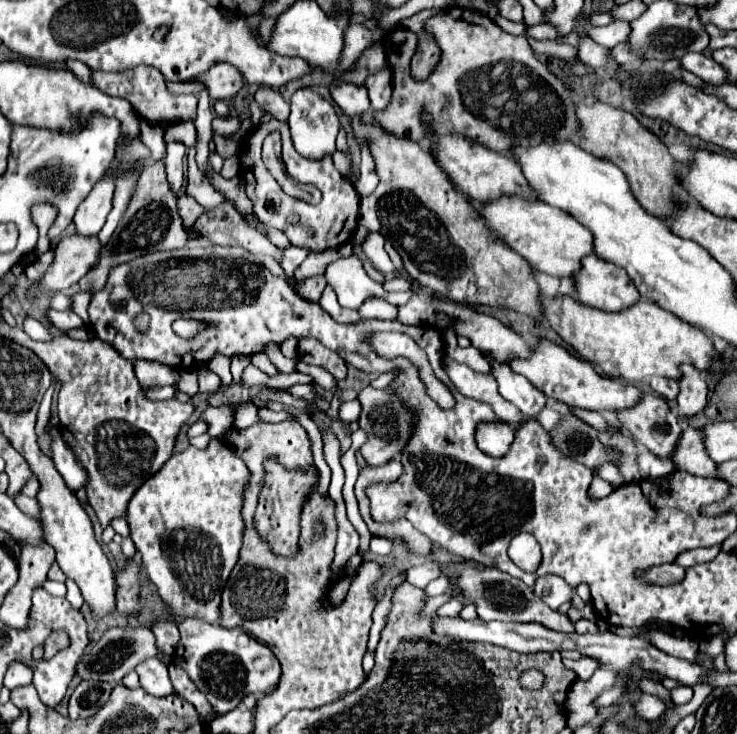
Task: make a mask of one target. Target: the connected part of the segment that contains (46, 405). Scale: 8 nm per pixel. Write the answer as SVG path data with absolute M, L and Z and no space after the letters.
M53 379L51 386L44 394L41 405L39 406L39 411L37 414L37 423L36 423L36 427L35 427L35 431L36 431L36 434L38 437L41 436L45 425L49 421L52 397L53 397L53 393L54 393L54 390L55 390L57 384L58 384L57 380Z

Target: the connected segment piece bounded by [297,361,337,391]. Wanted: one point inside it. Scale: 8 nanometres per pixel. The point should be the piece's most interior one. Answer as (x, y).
(323, 378)

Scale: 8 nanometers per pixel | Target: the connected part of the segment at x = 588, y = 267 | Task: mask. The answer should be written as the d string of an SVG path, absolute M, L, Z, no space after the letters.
M597 255L583 259L583 269L575 275L575 281L581 301L603 311L623 311L639 301L627 271Z

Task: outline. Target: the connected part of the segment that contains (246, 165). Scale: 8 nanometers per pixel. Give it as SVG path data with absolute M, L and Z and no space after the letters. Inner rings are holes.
M271 119L267 125L259 125L251 131L243 151L241 151L241 169L247 177L253 177L253 183L249 185L249 197L255 205L255 213L257 217L275 227L281 229L287 239L291 241L291 245L295 247L307 247L311 251L325 251L325 249L337 249L339 245L347 243L353 237L353 231L357 229L357 215L359 215L359 195L353 189L353 185L349 183L349 179L345 179L335 167L331 157L321 157L321 161L309 161L305 157L301 157L295 149L293 149L293 141L291 141L291 133L289 133L289 123L287 121L277 121ZM271 131L281 131L283 135L283 161L287 167L289 175L295 175L297 181L307 181L319 187L319 191L323 191L323 199L319 205L311 207L295 197L289 197L281 191L279 183L273 179L273 175L267 171L267 167L261 161L261 145L263 139L271 133ZM309 229L315 231L315 237L309 237Z

